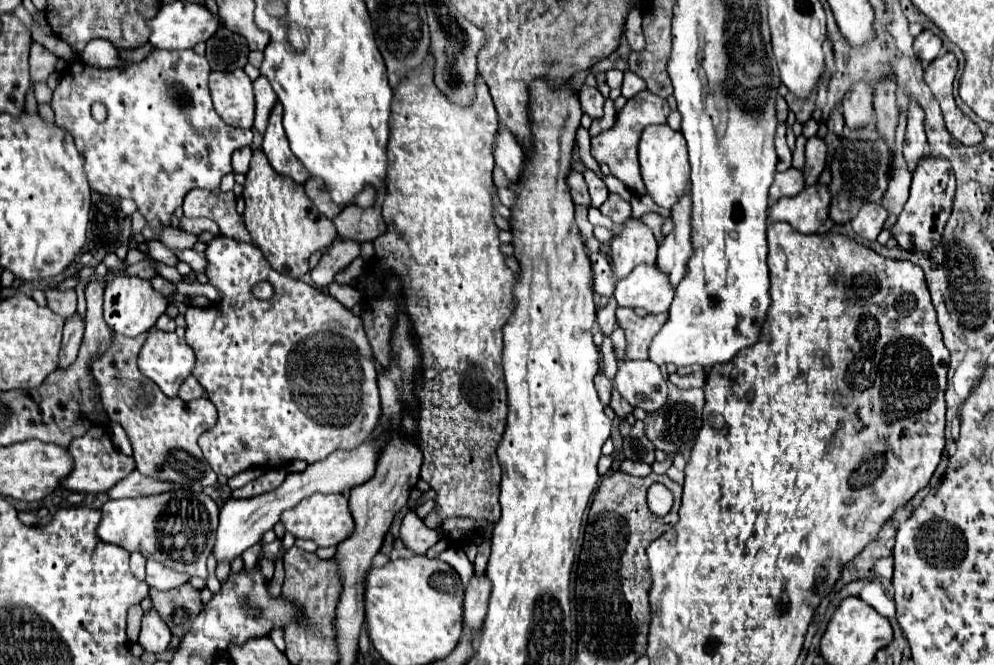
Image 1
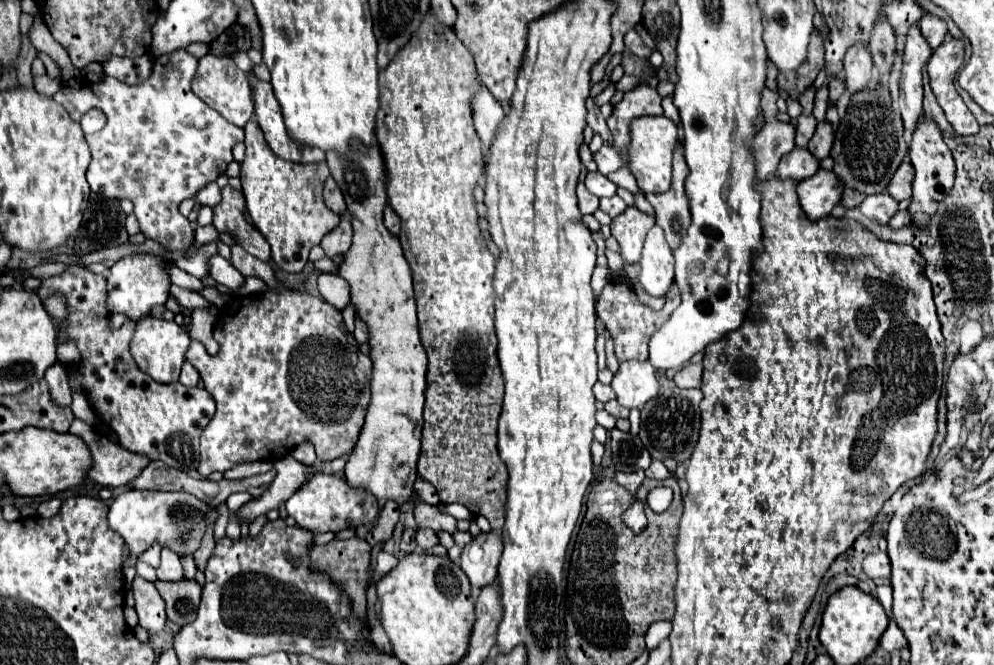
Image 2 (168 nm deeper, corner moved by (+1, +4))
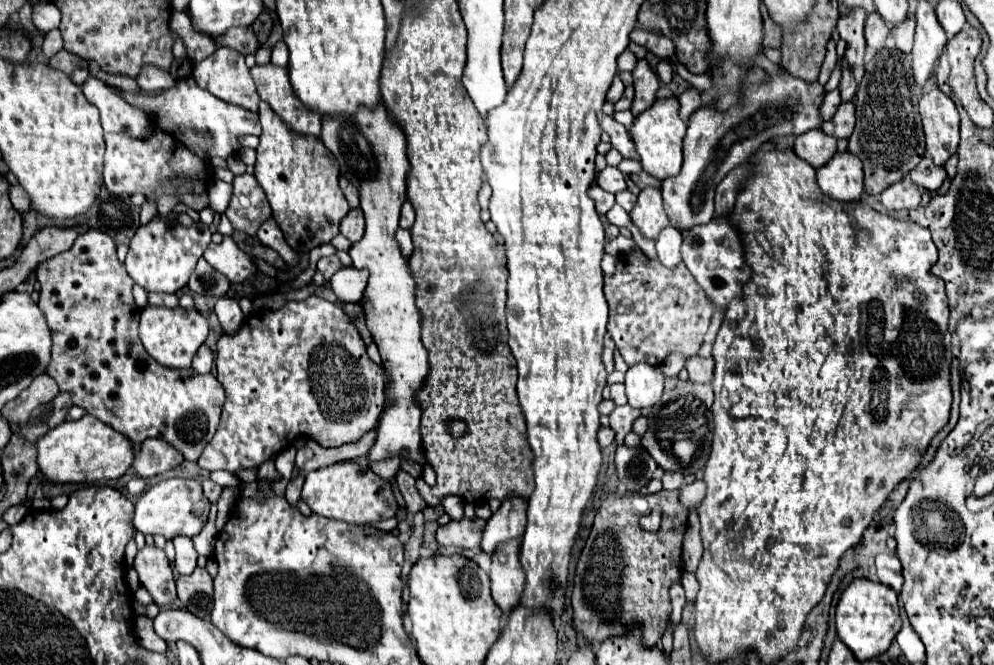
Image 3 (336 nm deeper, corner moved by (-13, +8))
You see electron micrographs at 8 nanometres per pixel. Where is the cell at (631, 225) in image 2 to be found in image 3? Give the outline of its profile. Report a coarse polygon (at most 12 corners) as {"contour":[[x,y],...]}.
{"contour":[[642,189],[630,219],[654,241],[668,215],[660,189]]}

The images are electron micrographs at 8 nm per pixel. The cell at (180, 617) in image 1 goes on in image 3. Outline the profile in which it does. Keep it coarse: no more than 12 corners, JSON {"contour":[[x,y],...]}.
{"contour":[[196,567],[176,579],[182,607],[208,621],[212,577]]}

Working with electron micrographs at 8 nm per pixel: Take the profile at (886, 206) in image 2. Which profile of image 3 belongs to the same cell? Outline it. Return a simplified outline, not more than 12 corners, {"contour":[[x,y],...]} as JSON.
{"contour":[[904,177],[880,195],[888,211],[918,209],[920,191]]}

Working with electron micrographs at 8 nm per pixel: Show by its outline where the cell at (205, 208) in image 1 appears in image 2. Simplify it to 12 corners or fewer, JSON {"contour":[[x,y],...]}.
{"contour":[[226,185],[212,225],[230,233],[256,259],[270,259],[270,245],[246,221],[244,193]]}

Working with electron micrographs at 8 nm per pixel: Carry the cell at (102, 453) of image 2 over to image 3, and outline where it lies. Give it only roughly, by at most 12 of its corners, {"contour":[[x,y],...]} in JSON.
{"contour":[[146,439],[134,453],[142,479],[178,467],[184,457],[162,439]]}

